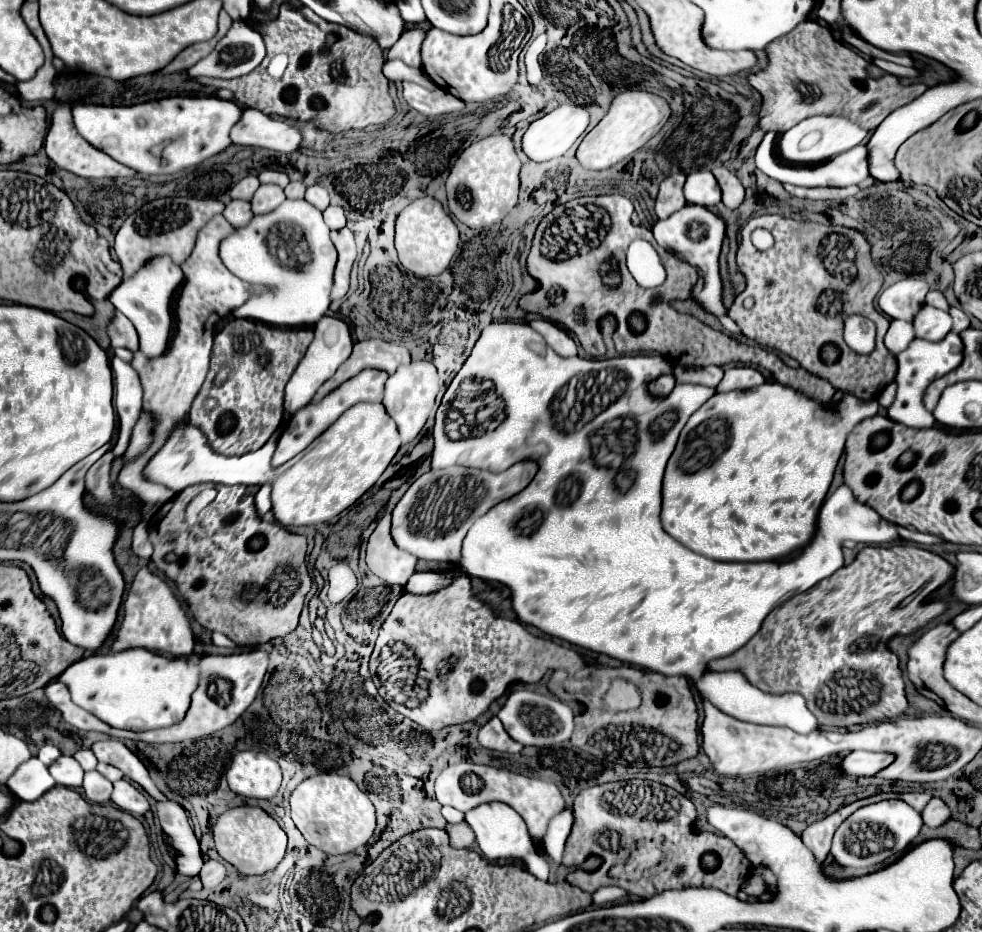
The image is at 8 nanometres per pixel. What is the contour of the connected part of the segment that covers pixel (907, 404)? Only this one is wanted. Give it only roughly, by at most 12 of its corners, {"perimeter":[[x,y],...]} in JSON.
{"perimeter":[[950,331],[938,343],[914,339],[898,359],[898,395],[888,417],[932,427],[922,393],[962,361]]}

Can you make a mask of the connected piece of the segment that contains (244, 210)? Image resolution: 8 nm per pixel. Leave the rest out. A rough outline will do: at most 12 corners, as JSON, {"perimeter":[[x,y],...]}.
{"perimeter":[[230,201],[224,217],[234,227],[244,227],[254,217],[250,203]]}

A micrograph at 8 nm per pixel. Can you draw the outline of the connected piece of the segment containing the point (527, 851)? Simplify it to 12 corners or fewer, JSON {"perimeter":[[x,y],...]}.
{"perimeter":[[506,803],[466,813],[486,859],[518,859],[548,879],[548,861]]}

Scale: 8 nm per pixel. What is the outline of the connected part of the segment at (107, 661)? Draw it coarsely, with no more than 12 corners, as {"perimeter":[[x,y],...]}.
{"perimeter":[[148,649],[84,657],[58,679],[118,729],[184,719],[198,667]]}

